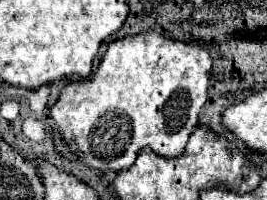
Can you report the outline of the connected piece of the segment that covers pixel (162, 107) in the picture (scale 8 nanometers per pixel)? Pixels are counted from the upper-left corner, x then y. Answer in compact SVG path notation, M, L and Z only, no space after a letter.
M155 31L121 37L109 43L99 69L91 77L63 87L59 99L51 107L51 117L55 119L65 145L69 149L75 145L79 159L91 169L123 171L135 163L137 153L147 145L157 155L175 159L179 153L183 153L187 139L197 125L199 109L207 99L209 75L211 57L205 49L177 43Z

